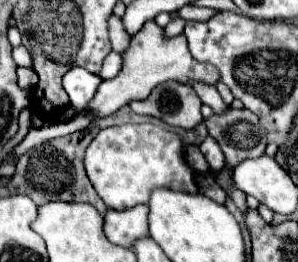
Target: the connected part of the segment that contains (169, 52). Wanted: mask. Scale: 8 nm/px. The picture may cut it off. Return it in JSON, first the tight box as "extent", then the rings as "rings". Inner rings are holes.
{"extent":[87,22,219,116],"rings":[[[145,22],[143,30],[139,30],[139,34],[133,36],[131,46],[123,52],[123,68],[121,72],[111,78],[105,80],[95,98],[89,102],[87,110],[97,112],[97,116],[109,116],[111,112],[119,110],[121,106],[129,104],[131,100],[143,100],[151,94],[151,90],[167,80],[177,80],[177,82],[189,82],[189,80],[201,80],[207,84],[215,84],[219,80],[219,72],[213,66],[203,66],[199,62],[193,60],[191,52],[187,50],[187,40],[183,34],[165,40],[163,38],[163,28],[159,28],[155,22]]]}

